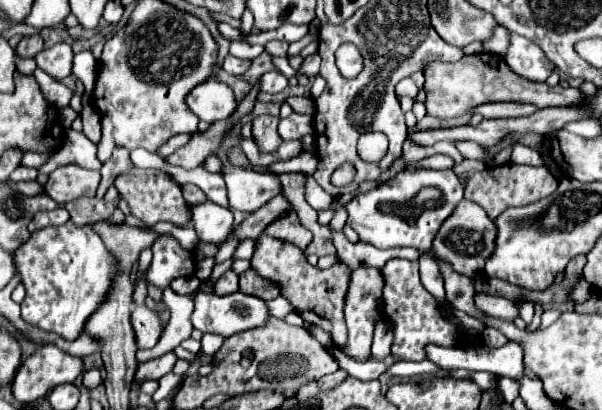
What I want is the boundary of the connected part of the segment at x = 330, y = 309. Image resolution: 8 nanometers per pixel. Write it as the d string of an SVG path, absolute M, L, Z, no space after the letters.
M262 234L256 244L252 268L258 270L262 278L268 278L280 286L280 294L290 300L290 304L294 306L294 312L300 314L304 322L310 322L322 328L324 332L328 332L332 342L340 350L344 350L346 340L348 340L348 330L344 322L344 298L348 292L350 274L352 274L352 270L344 262L338 262L336 266L328 270L320 270L308 264L304 250L300 250L298 246Z

